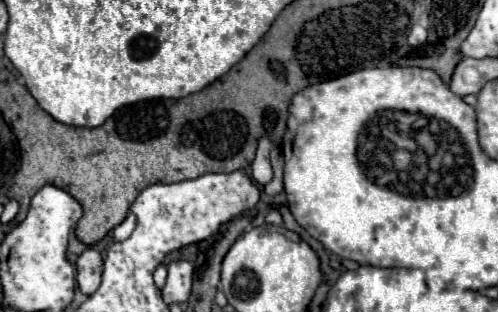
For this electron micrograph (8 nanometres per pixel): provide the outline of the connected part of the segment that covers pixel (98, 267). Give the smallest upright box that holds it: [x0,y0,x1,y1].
[76,248,102,294]

